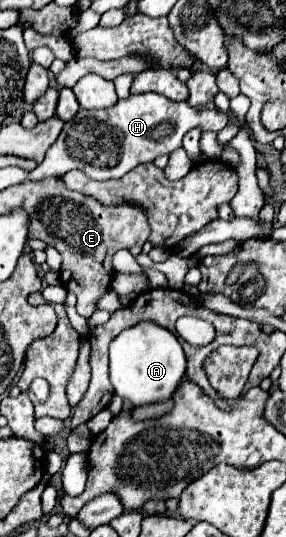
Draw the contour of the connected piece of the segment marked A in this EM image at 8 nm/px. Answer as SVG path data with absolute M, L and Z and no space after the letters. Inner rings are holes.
M139 321L133 327L119 333L109 347L111 357L111 383L121 399L129 399L141 407L147 403L167 401L177 389L181 377L187 371L185 353L177 337L155 321Z

